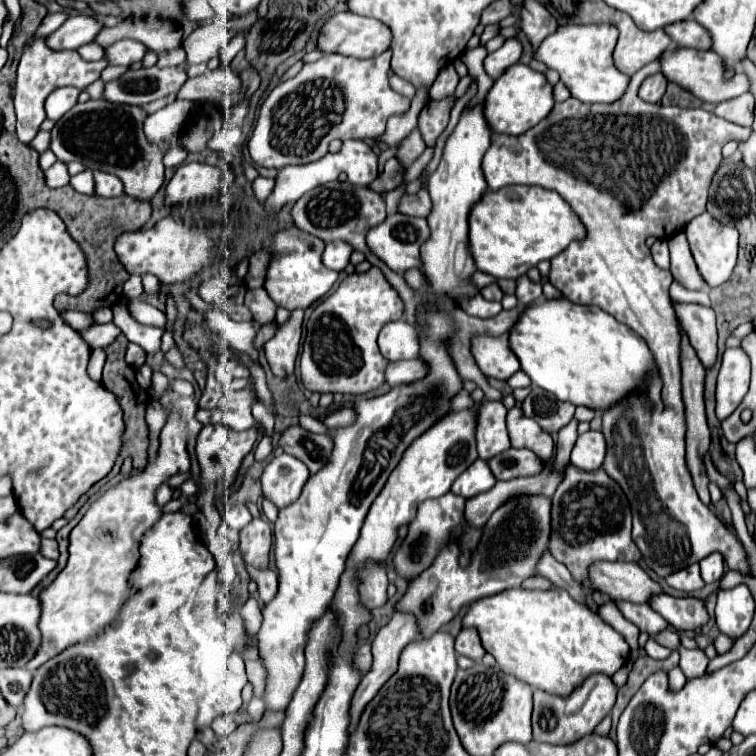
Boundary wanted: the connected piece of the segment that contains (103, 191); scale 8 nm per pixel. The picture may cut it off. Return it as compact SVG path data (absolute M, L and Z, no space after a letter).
M94 171L94 181L96 181L96 195L100 197L118 197L124 193L124 185L116 175Z

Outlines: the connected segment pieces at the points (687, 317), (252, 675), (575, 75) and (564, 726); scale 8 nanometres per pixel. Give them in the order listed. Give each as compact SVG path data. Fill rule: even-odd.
M676 303L674 305L680 327L690 339L698 359L704 367L716 361L716 319L710 307L698 303Z
M256 659L256 661L248 661L246 663L246 675L248 675L248 681L254 685L254 695L260 697L262 695L262 685L264 685L264 667L262 667L262 661Z
M608 23L588 25L560 25L548 35L534 51L534 59L544 63L548 69L558 71L560 81L568 87L570 95L582 103L612 103L626 91L628 75L622 75L612 63L612 51L616 47L618 29Z
M590 675L582 685L578 685L568 697L552 695L546 691L534 691L534 713L532 713L532 737L538 743L566 745L592 733L594 727L612 709L618 695L618 687L606 675Z

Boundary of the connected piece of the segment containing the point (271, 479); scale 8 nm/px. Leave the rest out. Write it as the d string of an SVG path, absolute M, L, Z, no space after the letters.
M282 453L274 457L270 465L266 465L260 477L264 499L272 501L278 509L284 509L298 499L302 491L300 487L304 487L308 477L308 467L302 461Z

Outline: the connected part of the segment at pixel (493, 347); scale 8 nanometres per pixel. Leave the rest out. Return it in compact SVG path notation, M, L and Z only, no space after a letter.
M508 335L494 337L474 337L472 353L482 373L500 381L508 381L516 371L520 371L518 357L508 347Z

